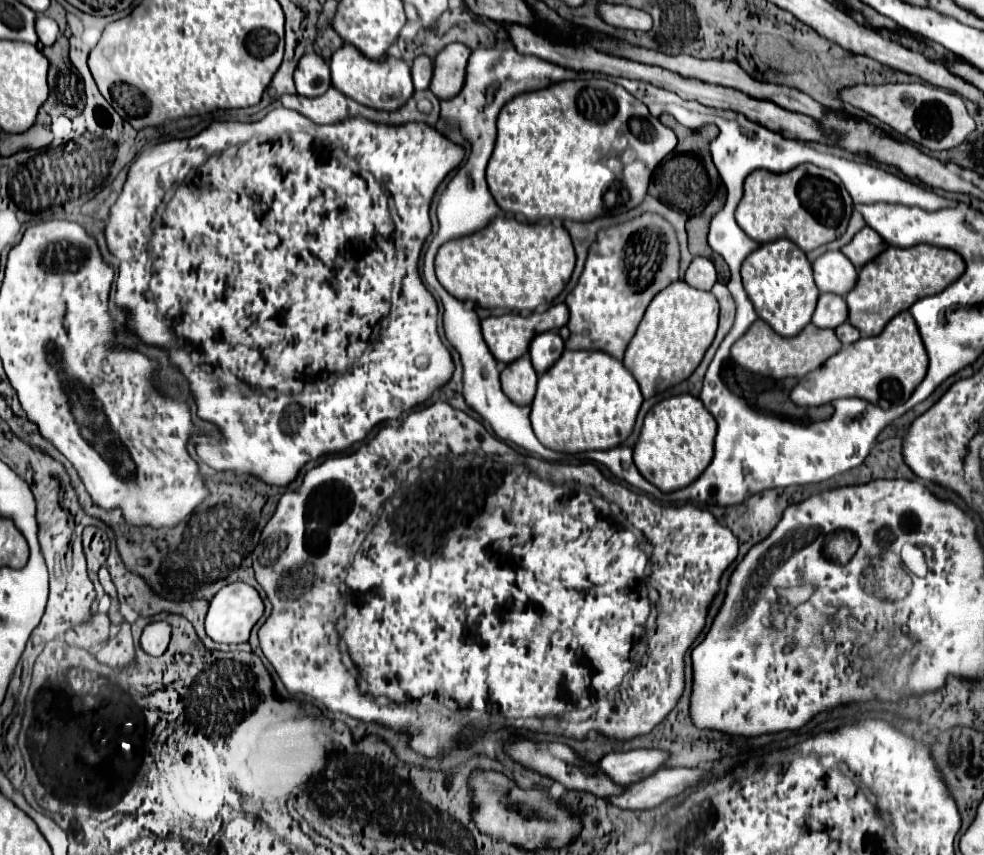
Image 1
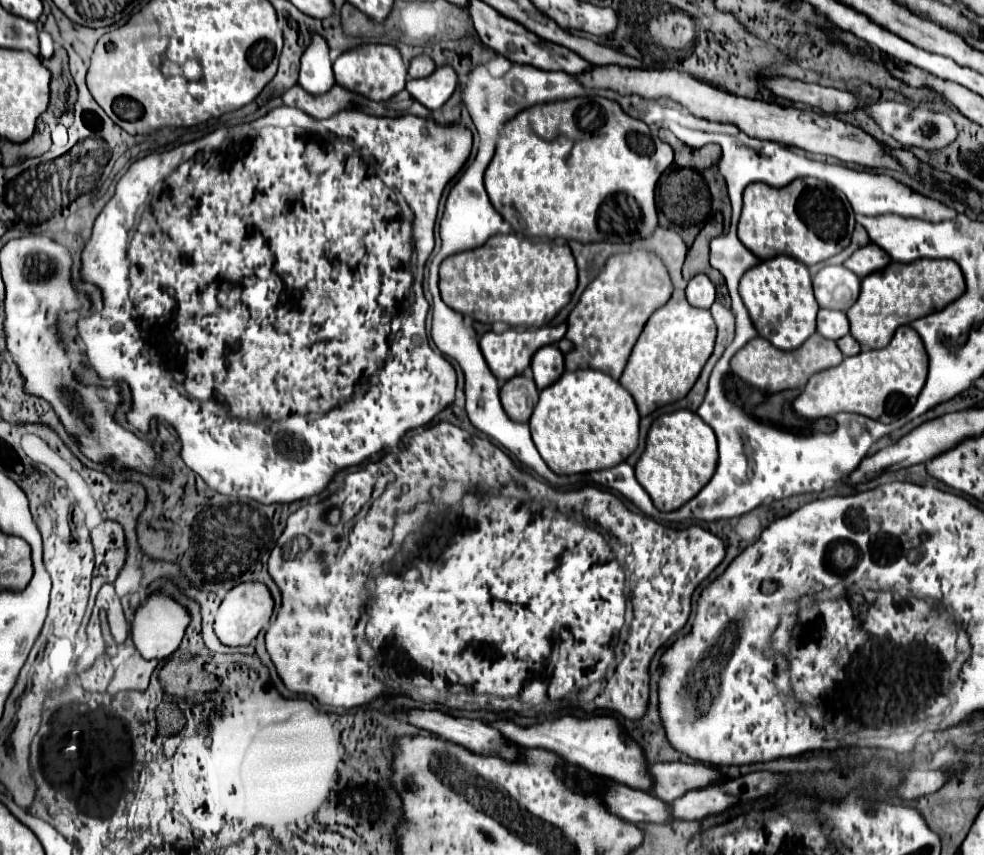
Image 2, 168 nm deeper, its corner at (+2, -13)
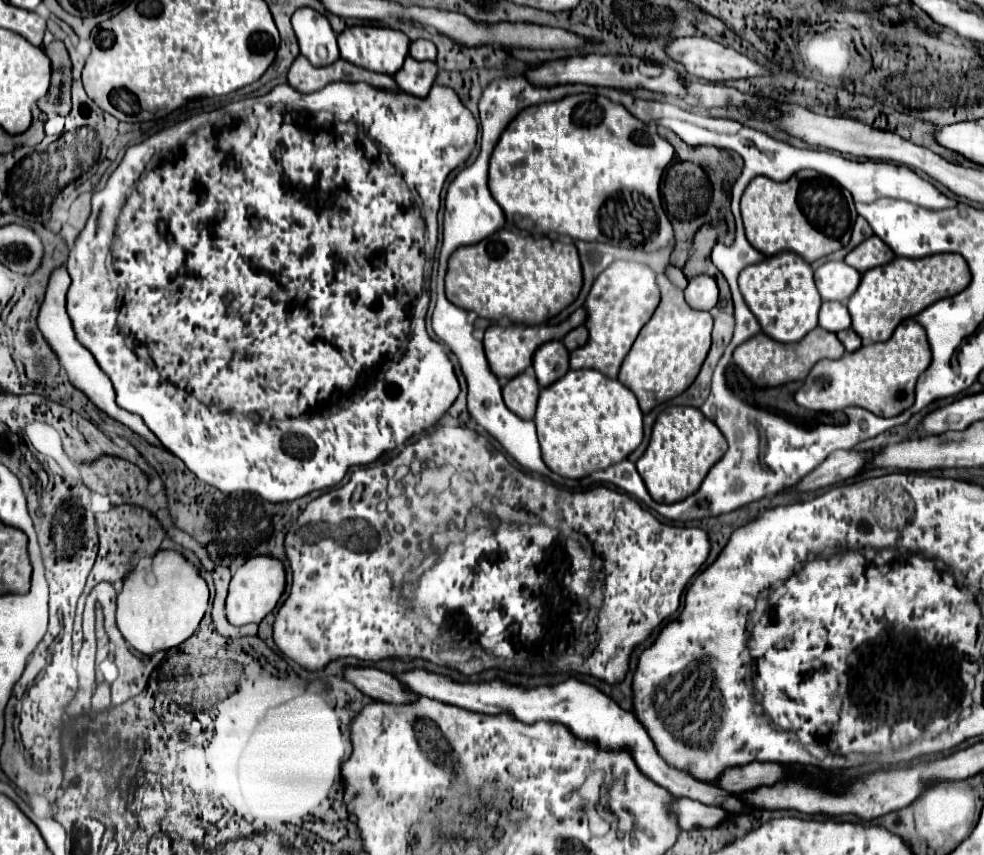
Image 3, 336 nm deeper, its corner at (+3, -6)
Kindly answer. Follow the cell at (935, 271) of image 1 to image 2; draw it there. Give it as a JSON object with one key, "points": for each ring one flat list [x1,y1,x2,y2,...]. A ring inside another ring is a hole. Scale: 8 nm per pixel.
{"points":[[917,259,913,263,889,263,883,271,875,271,861,281,861,295,847,311,851,323,851,335,861,343,863,349,883,349,889,345,895,329,899,325,909,325,913,319,925,317,929,313,941,311,951,301,965,293,965,279,959,265,951,259]]}

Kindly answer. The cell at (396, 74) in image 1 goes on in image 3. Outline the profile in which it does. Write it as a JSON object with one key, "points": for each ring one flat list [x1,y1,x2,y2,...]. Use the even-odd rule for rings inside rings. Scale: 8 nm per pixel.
{"points":[[352,26,352,28,346,28,342,34,338,34,340,58,354,64,354,66,372,70,376,74,394,76,402,68,404,58,408,56,408,46,410,46,408,36,404,32,400,32,400,30,390,30,390,28]]}

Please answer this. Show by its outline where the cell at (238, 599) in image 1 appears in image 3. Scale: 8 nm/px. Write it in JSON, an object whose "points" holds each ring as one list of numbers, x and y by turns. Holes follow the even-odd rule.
{"points":[[254,556,248,560,248,564,242,564,232,580,230,580,230,590,226,598,226,618,232,626,244,626,244,624,260,624,260,620,274,610,278,598,284,592,286,584,286,574,284,566,280,560,272,560,266,556]]}

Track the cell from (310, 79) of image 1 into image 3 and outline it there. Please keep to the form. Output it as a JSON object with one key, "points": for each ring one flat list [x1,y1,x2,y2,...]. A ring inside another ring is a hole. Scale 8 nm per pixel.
{"points":[[300,8,292,16,292,28,296,32,300,54,316,68,334,64,338,54,336,34,330,28,330,22,326,16,312,8]]}

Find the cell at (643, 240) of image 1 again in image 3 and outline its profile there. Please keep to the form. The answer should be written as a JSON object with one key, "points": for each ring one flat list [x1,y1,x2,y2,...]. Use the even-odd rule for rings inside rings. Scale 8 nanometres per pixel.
{"points":[[636,260,612,262,592,284,590,294,584,302,588,328,588,342,582,348,570,352,570,368,594,368,604,372,608,378,616,378,624,356,630,352,640,328,650,320,660,302,660,288,656,284,656,272]]}

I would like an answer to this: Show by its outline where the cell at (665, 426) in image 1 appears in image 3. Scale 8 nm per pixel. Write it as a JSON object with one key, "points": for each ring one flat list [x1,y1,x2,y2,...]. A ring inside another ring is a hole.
{"points":[[670,406,654,422,650,444,636,468,656,502,674,504,694,494,708,470,726,452,726,440,718,426,710,422,698,408,692,406]]}

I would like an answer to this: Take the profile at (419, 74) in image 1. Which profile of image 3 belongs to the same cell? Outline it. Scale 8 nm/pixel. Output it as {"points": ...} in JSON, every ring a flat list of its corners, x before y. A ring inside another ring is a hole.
{"points":[[416,40,410,44,410,56,418,62,436,60,436,46,430,40]]}

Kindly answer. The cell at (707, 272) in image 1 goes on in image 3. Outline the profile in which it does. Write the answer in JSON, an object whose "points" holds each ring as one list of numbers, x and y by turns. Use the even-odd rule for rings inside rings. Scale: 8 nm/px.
{"points":[[698,274,694,276,686,290,686,302,690,308,694,310,712,310,718,302,718,286,716,286,716,280,708,274]]}

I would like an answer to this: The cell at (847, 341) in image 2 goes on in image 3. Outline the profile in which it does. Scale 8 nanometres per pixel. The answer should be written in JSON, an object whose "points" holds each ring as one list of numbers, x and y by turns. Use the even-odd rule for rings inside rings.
{"points":[[852,328,842,330,842,332,838,332,836,336,838,336,838,340,844,344,846,352,854,352,854,350,858,350,858,348,860,348,860,336,858,336]]}

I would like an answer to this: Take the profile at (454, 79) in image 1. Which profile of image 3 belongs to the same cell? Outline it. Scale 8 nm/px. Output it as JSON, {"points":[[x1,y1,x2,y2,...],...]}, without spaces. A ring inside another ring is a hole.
{"points":[[408,56,400,72,394,76,394,80,406,94,426,98,436,82,436,74,438,74,436,62,416,62]]}

